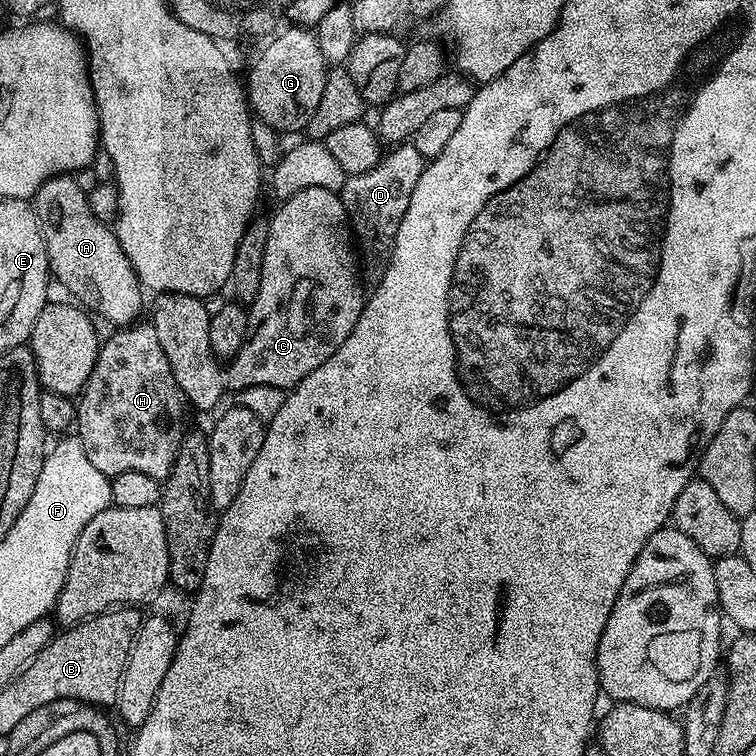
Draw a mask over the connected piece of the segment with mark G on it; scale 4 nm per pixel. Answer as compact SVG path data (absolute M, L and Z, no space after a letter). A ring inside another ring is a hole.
M304 26L291 27L285 32L277 31L267 41L269 44L253 62L246 79L246 95L251 111L280 134L309 127L330 71L322 58L322 50L318 50L315 31Z

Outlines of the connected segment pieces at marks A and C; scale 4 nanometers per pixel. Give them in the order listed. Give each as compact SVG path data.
M61 174L45 180L35 194L34 207L46 242L51 275L55 279L57 276L81 305L87 306L97 317L109 320L112 326L137 323L139 316L136 315L144 304L145 295L140 279L136 277L134 266L130 266L130 258L126 258L115 231L94 218L87 191L81 188L80 192L76 178Z
M302 189L288 200L283 201L279 205L281 207L268 220L269 237L266 239L265 257L262 258L261 285L258 288L257 296L250 303L250 311L248 313L248 337L242 342L242 346L236 351L235 356L231 357L230 362L225 367L209 348L206 339L206 312L203 307L200 308L199 303L194 302L193 297L182 294L181 292L162 292L155 297L156 309L150 316L150 322L154 326L154 330L158 334L158 342L162 342L162 351L166 354L166 362L170 362L170 370L174 370L174 382L178 382L180 393L183 394L185 401L189 405L192 404L200 412L208 412L224 395L235 394L241 392L243 388L253 388L254 386L274 386L275 388L283 388L291 390L295 388L298 382L302 382L302 378L306 378L306 374L318 370L318 366L322 366L322 362L326 362L326 358L330 358L330 354L334 354L334 350L338 350L338 346L342 346L342 342L346 342L346 338L354 330L354 326L358 322L358 318L362 314L366 303L365 285L362 283L361 269L358 267L358 252L354 247L353 230L349 225L348 214L343 208L340 192L331 192L328 189Z

